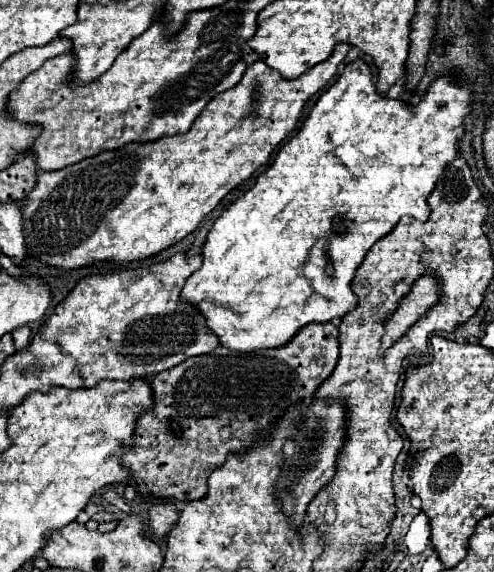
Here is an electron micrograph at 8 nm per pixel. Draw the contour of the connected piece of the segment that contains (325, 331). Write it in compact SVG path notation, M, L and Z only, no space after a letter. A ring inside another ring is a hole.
M331 322L307 324L287 346L257 352L235 352L219 346L201 358L187 358L183 364L159 372L159 376L151 380L155 406L137 420L133 450L123 454L123 464L131 468L131 478L139 486L139 492L147 498L163 496L179 502L203 498L207 494L209 474L225 462L229 452L249 448L255 432L265 432L269 422L277 420L289 406L309 400L319 384L333 372L339 356L337 336L339 332Z

